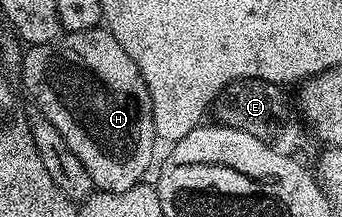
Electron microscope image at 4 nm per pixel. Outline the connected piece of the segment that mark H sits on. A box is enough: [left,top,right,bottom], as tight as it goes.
[22,31,157,193]

